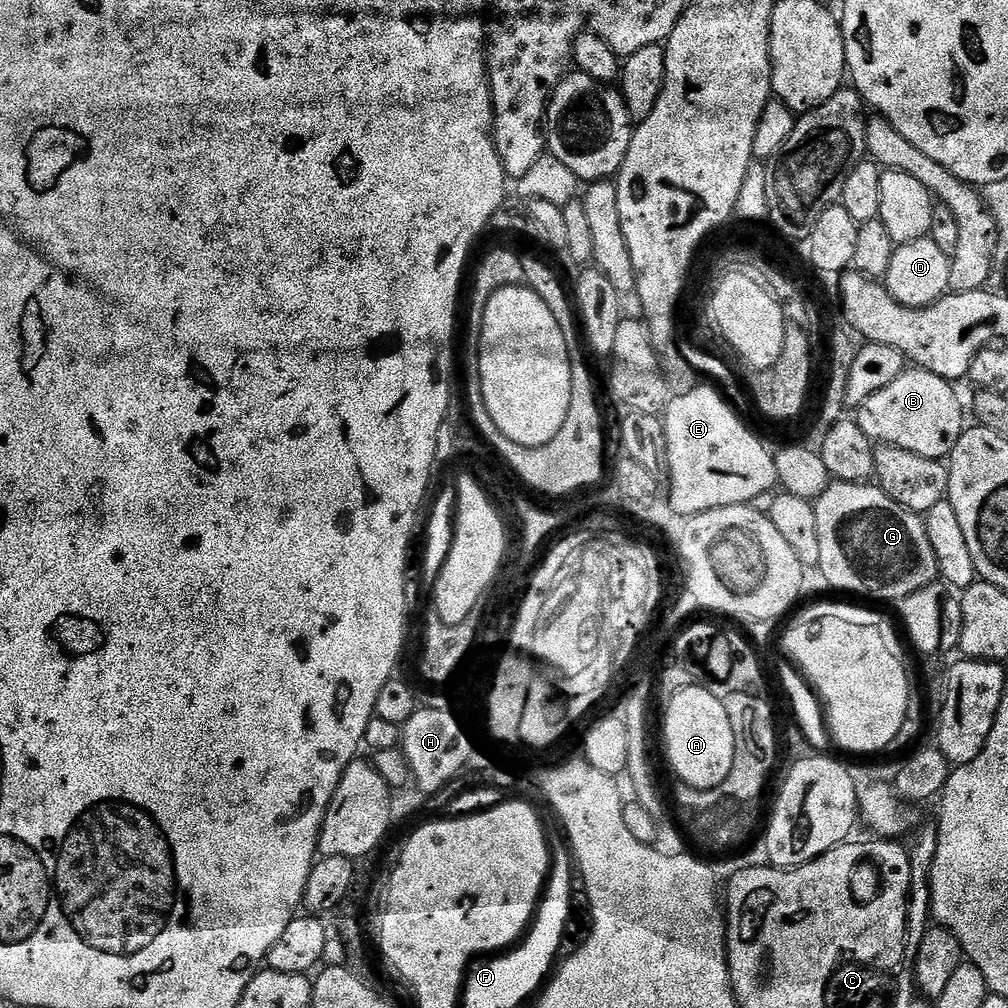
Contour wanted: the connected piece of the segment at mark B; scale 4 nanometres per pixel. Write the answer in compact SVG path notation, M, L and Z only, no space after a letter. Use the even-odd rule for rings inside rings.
M909 367L890 386L870 394L854 413L856 425L872 441L893 444L922 458L944 460L952 455L958 438L966 431L964 408L949 381L924 368Z

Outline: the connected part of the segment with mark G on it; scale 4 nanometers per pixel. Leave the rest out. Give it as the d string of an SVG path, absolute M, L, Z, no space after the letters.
M838 480L829 483L828 489L814 503L814 518L818 521L818 572L824 575L830 587L840 592L853 592L856 596L869 596L872 600L899 602L914 594L914 590L937 583L940 568L936 565L936 555L932 553L930 534L924 525L925 517L894 502L875 483L855 484Z

